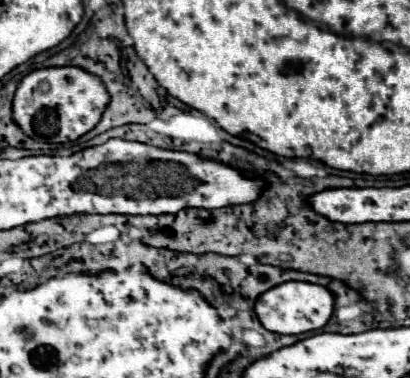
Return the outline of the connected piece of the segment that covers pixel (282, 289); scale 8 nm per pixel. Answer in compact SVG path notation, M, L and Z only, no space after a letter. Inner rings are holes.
M289 281L265 291L255 303L255 313L261 325L273 333L283 333L283 335L307 333L321 329L329 321L333 313L333 295L325 287L317 284ZM285 301L287 301L287 311L285 311Z

